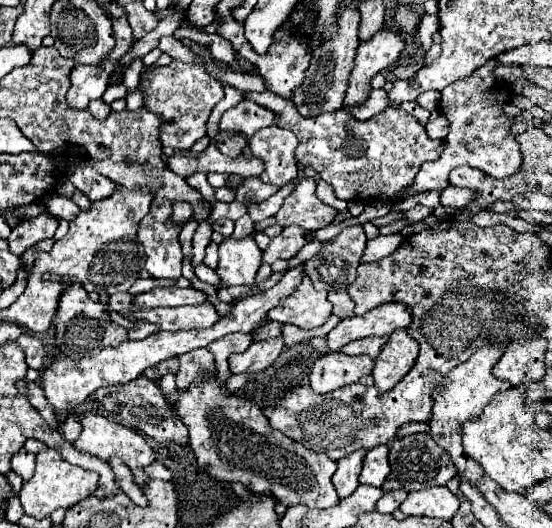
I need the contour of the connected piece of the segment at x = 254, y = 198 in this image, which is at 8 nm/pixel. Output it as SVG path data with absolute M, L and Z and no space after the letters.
M251 176L251 178L245 178L243 184L239 188L235 188L237 192L237 200L243 202L243 204L253 204L253 202L261 202L261 200L267 200L269 196L273 196L279 188L275 186L265 186L263 182L259 182L259 178Z

